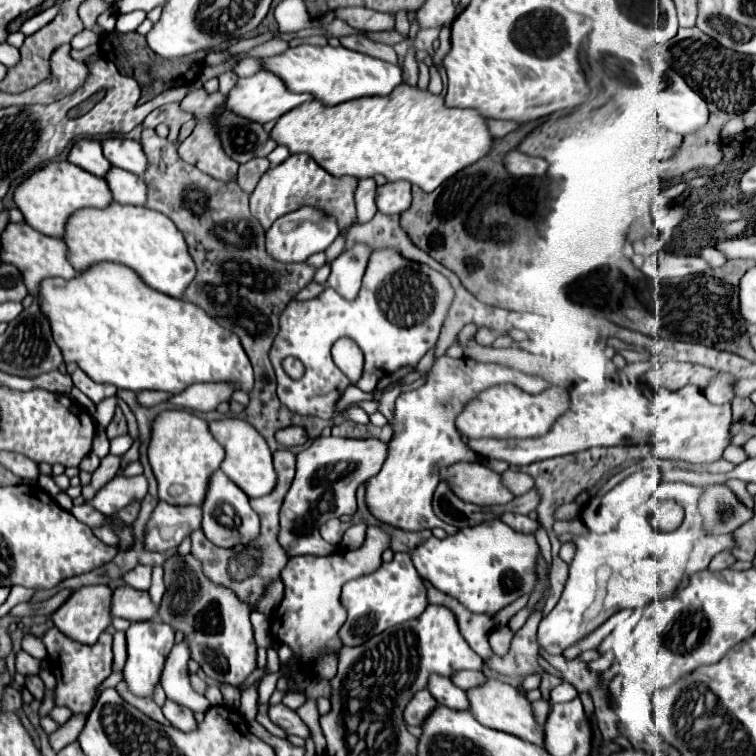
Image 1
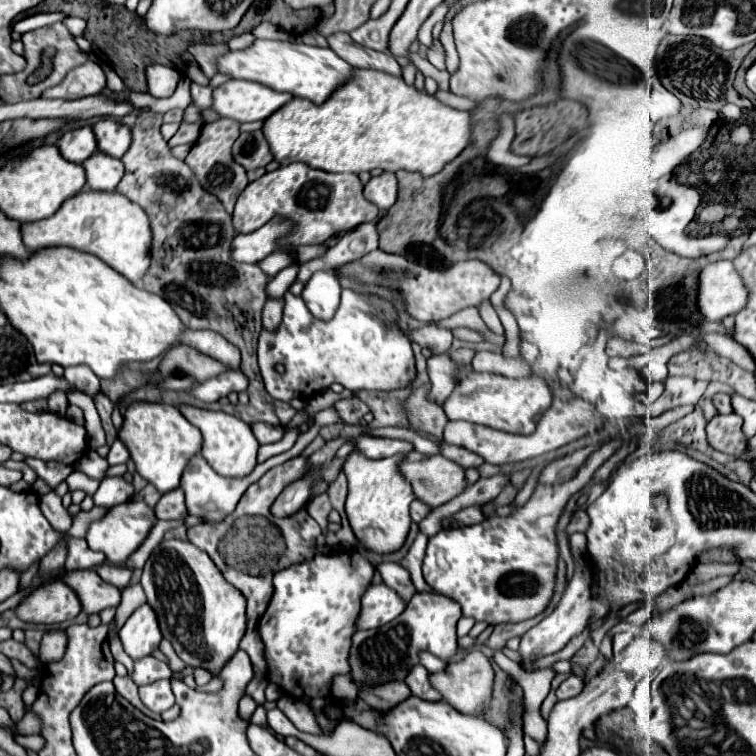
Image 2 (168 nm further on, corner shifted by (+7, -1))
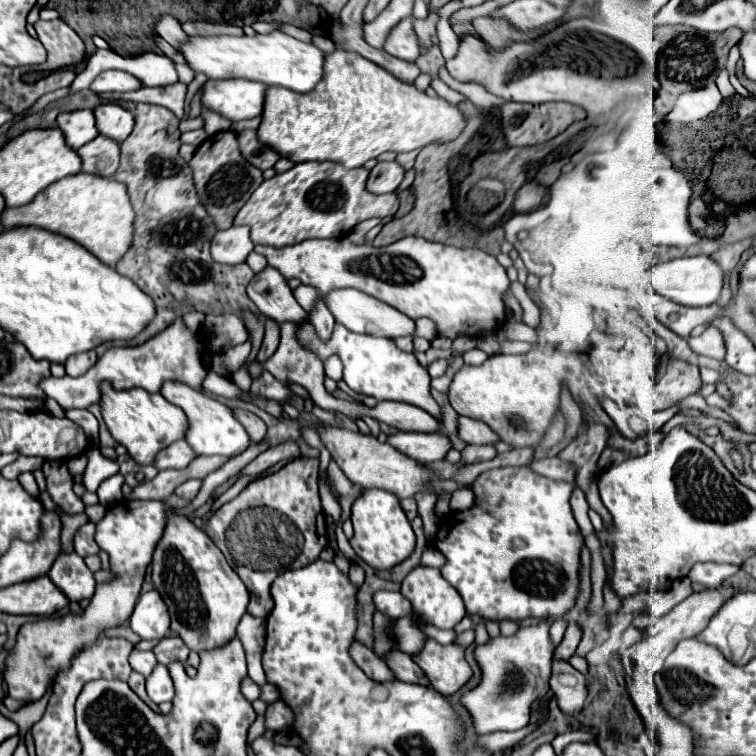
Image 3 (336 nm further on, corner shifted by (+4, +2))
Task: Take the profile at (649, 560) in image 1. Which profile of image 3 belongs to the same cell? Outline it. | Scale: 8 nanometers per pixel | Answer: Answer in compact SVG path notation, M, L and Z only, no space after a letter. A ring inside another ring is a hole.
M542 622L536 626L524 626L510 638L504 638L504 636L490 638L488 644L478 646L474 650L474 656L476 656L478 664L482 666L482 682L474 690L470 690L462 696L462 704L472 714L476 732L488 734L488 732L496 732L496 730L520 730L520 728L524 728L530 720L532 704L550 690L548 680L552 674L552 656L554 656L554 644L550 638L550 624Z

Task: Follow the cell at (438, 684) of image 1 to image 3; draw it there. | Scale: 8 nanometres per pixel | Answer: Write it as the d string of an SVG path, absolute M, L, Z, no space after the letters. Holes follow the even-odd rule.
M392 650L388 654L388 666L394 672L396 680L400 682L414 682L414 684L422 684L422 686L430 686L430 680L426 678L424 670L412 660L410 654L404 654L400 650Z

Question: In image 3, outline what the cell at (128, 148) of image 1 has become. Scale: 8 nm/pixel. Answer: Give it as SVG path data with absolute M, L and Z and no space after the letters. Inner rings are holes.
M100 104L94 108L94 116L98 132L116 142L124 142L134 128L134 116L120 104Z

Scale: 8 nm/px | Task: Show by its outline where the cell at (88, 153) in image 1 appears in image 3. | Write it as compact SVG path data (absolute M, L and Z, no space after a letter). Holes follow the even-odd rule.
M76 110L76 112L64 112L58 116L58 128L62 130L66 144L72 150L82 148L90 140L98 136L96 122L92 110Z

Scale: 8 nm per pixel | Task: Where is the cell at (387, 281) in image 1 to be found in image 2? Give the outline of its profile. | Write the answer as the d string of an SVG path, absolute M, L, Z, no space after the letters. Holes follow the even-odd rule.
M343 289L343 301L335 317L321 323L309 315L301 297L287 293L279 329L263 331L259 337L259 369L267 393L281 401L293 397L307 401L331 383L341 383L349 391L395 391L411 385L415 359L411 343L395 321L397 315L391 303ZM277 363L285 365L283 375L275 371Z

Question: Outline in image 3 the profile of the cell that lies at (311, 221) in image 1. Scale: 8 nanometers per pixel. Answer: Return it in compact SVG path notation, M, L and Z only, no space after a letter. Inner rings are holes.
M232 226L228 230L220 230L212 240L212 258L222 264L240 264L250 252L252 240L248 226Z

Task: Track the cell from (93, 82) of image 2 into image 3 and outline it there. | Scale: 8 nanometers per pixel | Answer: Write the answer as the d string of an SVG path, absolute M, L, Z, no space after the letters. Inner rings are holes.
M106 70L102 74L96 76L96 80L90 84L90 90L100 94L100 92L128 92L128 90L136 90L140 88L140 82L122 72L122 70Z

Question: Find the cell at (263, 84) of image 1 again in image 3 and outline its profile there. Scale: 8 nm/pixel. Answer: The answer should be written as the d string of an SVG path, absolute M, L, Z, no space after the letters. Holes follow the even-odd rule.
M208 80L202 104L228 120L246 120L262 114L268 86L252 80Z

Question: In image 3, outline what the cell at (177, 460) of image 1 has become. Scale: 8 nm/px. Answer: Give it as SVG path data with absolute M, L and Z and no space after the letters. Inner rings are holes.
M108 384L102 386L102 416L104 422L114 436L114 440L122 446L126 446L128 454L136 460L140 466L154 466L154 460L160 450L168 448L168 444L182 440L188 430L188 418L186 414L170 404L162 394L148 394L142 388L134 390L114 390Z

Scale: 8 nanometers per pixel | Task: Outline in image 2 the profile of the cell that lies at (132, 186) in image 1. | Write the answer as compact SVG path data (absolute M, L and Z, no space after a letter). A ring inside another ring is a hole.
M95 151L89 159L81 163L87 173L87 189L93 191L115 191L117 183L123 177L123 163L103 151Z

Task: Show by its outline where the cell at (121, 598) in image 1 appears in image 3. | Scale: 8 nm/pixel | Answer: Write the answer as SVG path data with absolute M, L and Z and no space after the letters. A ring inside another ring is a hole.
M76 552L60 554L52 564L48 576L72 602L90 600L96 592L94 574Z

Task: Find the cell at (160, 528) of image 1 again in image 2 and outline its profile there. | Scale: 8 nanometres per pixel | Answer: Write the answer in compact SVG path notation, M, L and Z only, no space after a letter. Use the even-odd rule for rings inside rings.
M177 487L169 493L165 493L161 497L161 501L155 507L157 519L181 519L185 515L187 507L185 507L185 495L183 491Z

